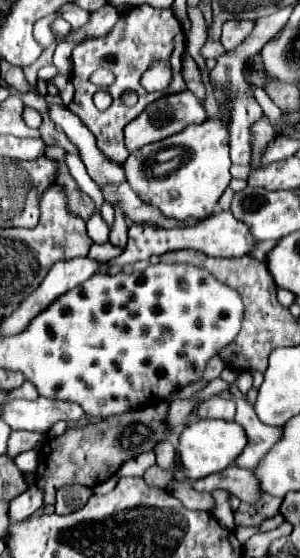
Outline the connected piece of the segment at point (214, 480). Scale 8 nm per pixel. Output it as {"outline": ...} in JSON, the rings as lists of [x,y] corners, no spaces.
{"outline":[[[228,466],[226,470],[206,476],[202,480],[192,482],[192,486],[200,492],[226,490],[238,496],[242,502],[256,502],[260,496],[260,488],[256,488],[256,480],[252,480],[252,470],[242,470],[236,466]]]}

